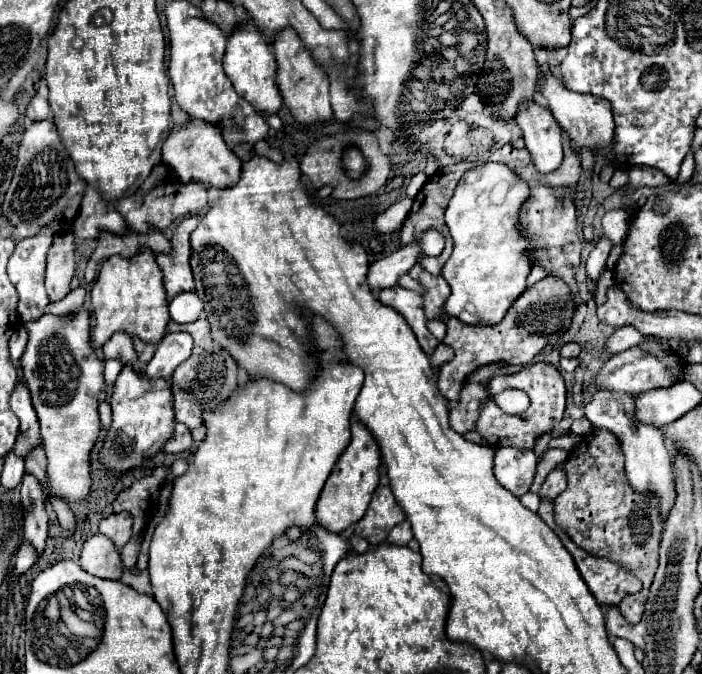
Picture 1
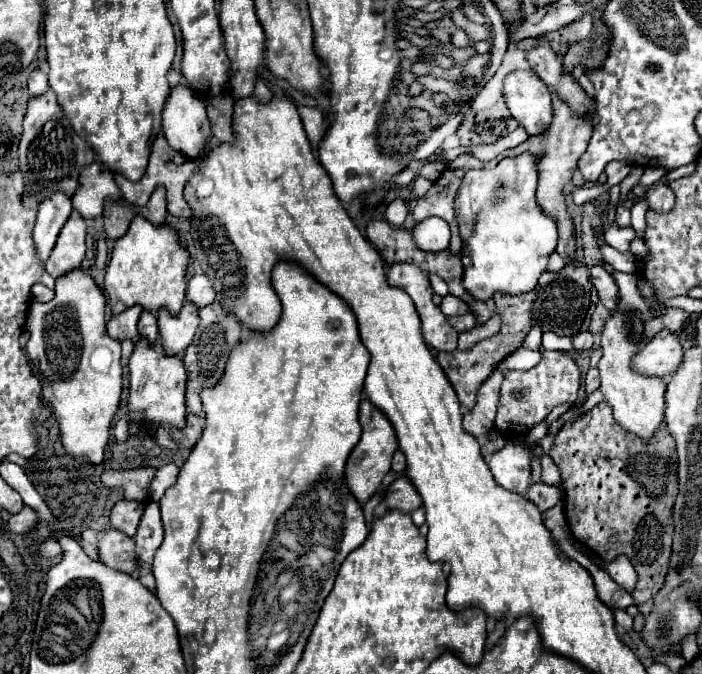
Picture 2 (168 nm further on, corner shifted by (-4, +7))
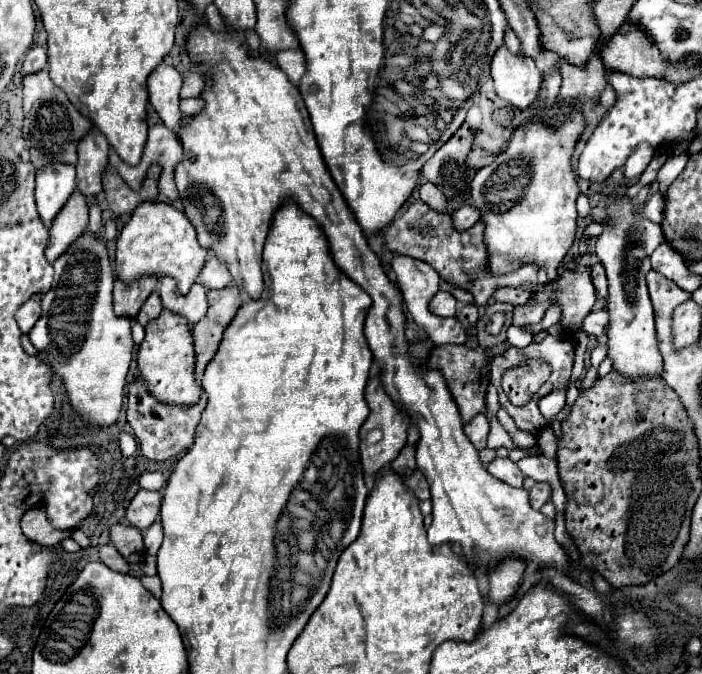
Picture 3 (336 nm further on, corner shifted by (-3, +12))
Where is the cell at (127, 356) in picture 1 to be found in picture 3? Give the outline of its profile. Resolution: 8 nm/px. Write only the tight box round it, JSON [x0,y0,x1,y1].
[113,276,157,320]

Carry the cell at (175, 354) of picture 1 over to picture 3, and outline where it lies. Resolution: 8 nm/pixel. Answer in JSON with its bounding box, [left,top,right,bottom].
[159,276,207,326]

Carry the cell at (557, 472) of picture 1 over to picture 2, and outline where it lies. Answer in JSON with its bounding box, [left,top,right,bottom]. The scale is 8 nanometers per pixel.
[528,483,562,511]

